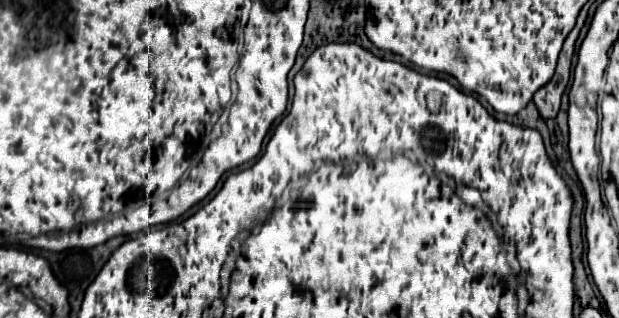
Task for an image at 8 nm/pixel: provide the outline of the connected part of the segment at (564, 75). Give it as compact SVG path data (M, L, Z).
M584 16L578 18L576 28L568 34L568 38L564 42L564 48L560 52L554 78L544 88L540 88L534 94L534 104L536 104L536 108L538 108L538 112L540 112L540 116L544 120L558 116L560 102L562 102L562 94L564 94L564 90L568 86L568 80L570 80L570 58L574 54L574 44L576 44L576 38L578 38L578 30L582 26L582 20L584 20Z

